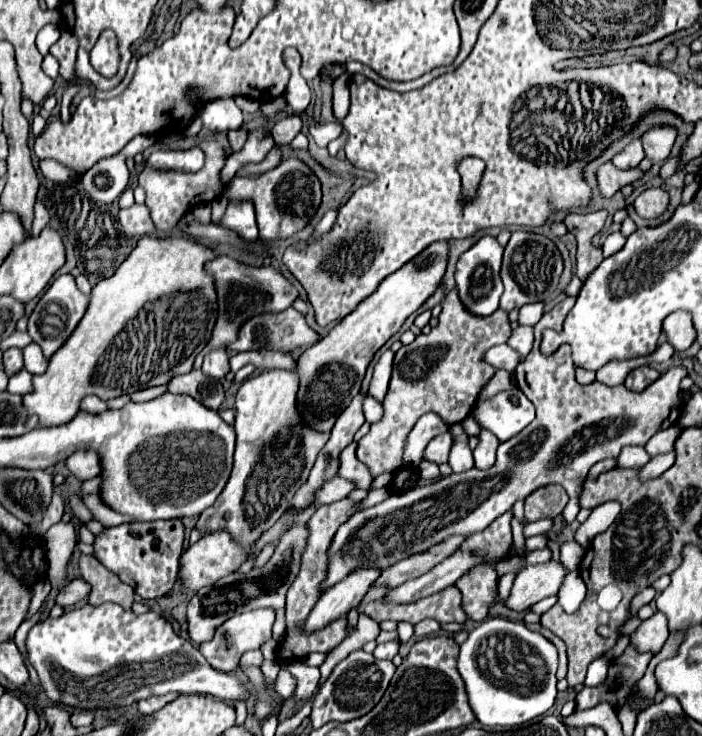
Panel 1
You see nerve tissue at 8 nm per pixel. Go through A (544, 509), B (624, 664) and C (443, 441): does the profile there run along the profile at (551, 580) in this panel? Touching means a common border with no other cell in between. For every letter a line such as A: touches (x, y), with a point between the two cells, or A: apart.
A: apart
B: apart
C: apart

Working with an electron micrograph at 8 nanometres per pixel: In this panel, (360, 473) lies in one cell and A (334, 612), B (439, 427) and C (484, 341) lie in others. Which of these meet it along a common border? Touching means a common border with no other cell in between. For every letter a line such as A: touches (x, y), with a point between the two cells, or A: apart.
A: apart
B: apart
C: touches (363, 462)

